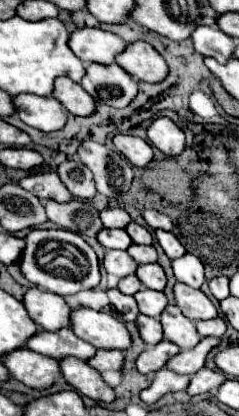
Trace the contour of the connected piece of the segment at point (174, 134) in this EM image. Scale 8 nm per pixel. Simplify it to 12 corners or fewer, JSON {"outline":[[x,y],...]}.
{"outline":[[167,117],[147,129],[151,145],[177,157],[185,149],[183,131]]}

